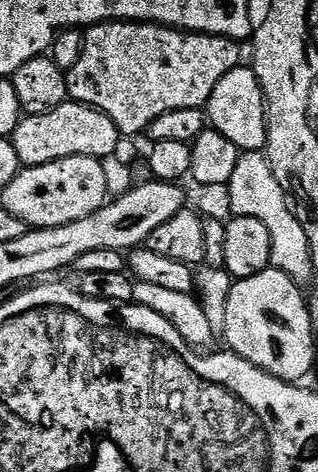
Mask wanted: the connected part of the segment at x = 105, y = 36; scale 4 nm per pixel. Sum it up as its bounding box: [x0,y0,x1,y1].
[66,22,243,135]

